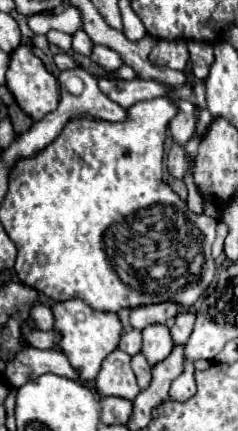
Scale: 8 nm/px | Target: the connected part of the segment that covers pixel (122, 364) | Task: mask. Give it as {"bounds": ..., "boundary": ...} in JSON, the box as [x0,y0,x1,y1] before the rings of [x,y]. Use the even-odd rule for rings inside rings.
{"bounds":[94,349,140,401],"boundary":[[[120,349],[112,351],[104,359],[102,369],[98,377],[94,379],[94,385],[100,397],[114,395],[114,397],[122,397],[128,401],[136,399],[136,393],[140,393],[140,387],[136,383],[136,375],[132,373],[130,361],[132,357]]]}

